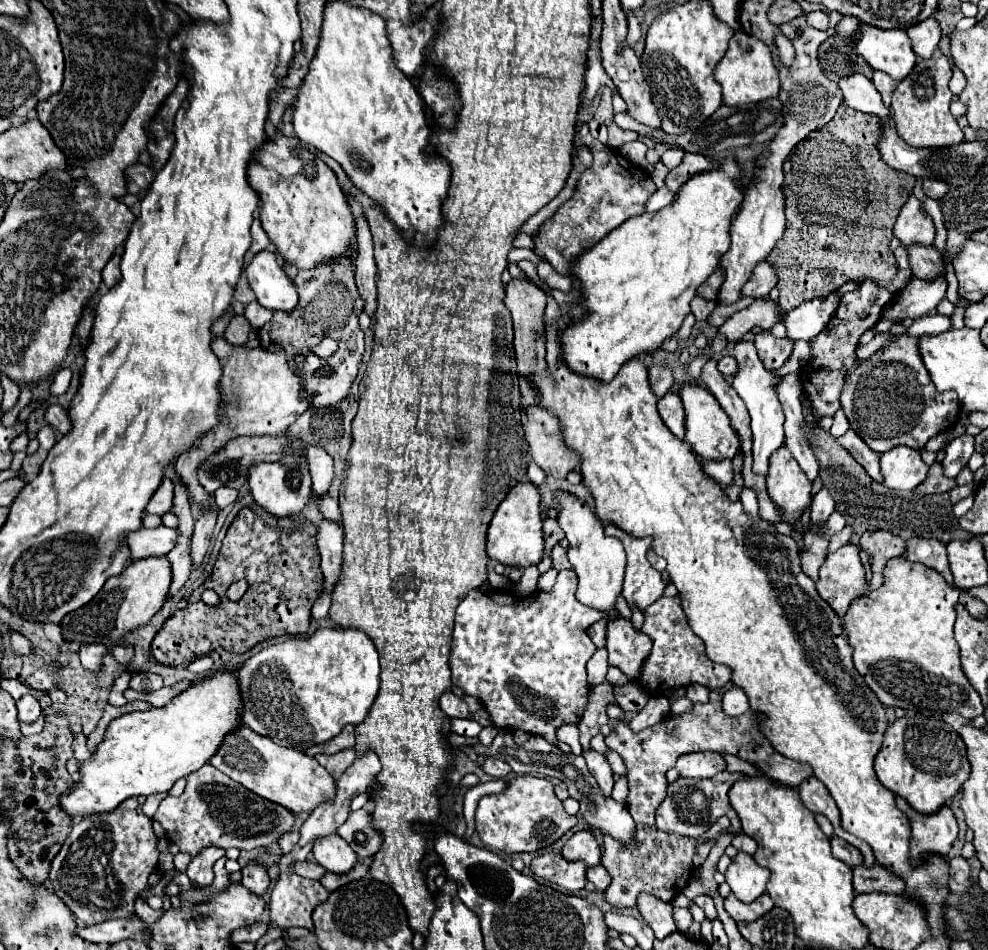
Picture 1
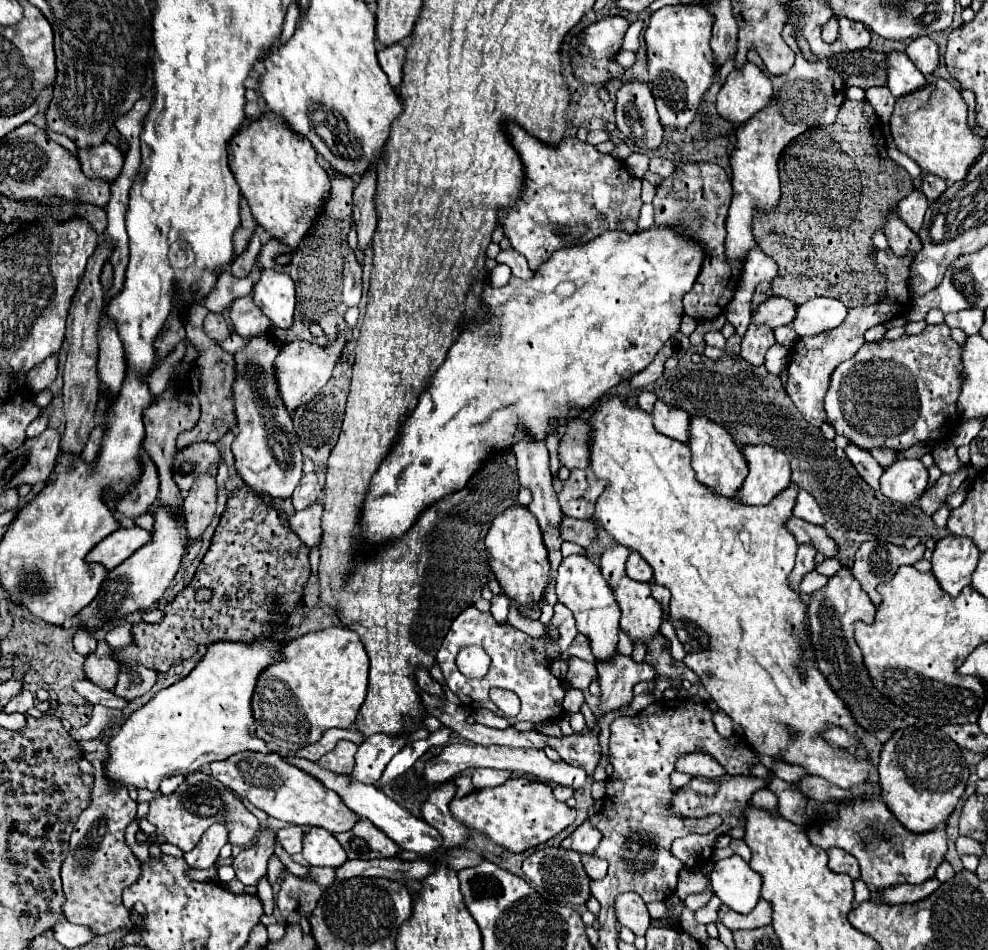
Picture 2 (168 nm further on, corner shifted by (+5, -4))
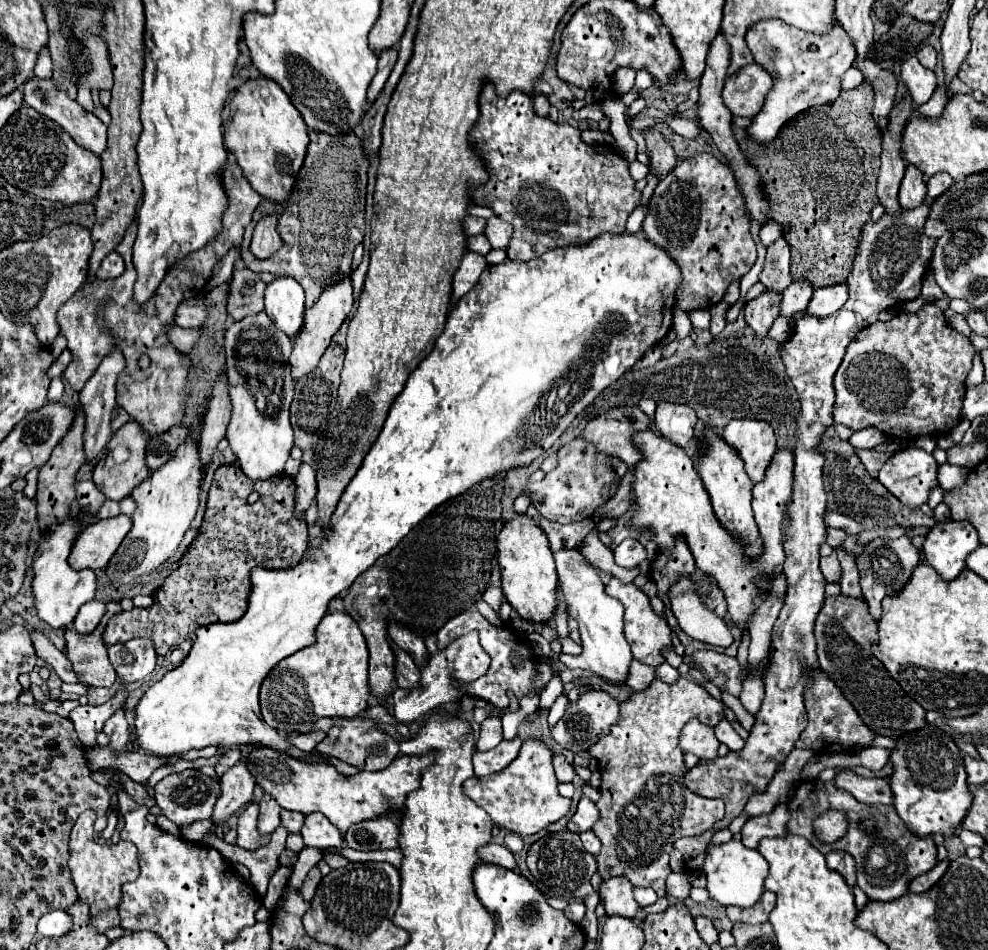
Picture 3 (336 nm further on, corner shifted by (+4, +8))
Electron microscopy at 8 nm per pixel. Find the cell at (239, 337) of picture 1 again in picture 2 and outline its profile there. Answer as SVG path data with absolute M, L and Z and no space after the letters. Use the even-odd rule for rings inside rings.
M207 313L205 321L203 321L203 331L213 341L223 341L223 339L227 339L231 335L229 327L227 327L227 323L223 319L223 315L219 315L219 313Z

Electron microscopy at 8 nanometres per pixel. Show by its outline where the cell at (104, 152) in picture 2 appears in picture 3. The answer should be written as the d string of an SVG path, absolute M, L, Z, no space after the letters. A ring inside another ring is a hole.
M30 79L30 81L26 81L26 83L24 83L24 101L26 101L30 107L34 107L38 113L42 113L42 115L50 117L52 121L56 121L80 147L90 149L90 151L96 153L96 155L102 155L102 153L106 151L106 147L108 147L108 143L106 143L106 125L104 125L96 115L84 111L84 109L82 109L76 101L72 101L64 91L56 91L52 79L48 79L48 81L40 81L40 79Z

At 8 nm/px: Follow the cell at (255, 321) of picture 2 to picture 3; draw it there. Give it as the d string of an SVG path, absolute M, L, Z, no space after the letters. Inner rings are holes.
M234 269L226 305L228 315L234 321L240 321L246 315L256 315L264 311L264 287L266 283L258 277L258 273L250 269Z

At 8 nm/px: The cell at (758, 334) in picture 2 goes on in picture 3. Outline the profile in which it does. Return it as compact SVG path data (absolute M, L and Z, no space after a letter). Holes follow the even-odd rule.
M766 291L758 299L748 301L744 307L746 323L748 327L752 327L758 339L766 337L778 315L780 315L780 293L776 291Z

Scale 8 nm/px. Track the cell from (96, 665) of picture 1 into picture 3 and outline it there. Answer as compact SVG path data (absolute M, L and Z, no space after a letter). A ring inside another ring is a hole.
M90 601L90 603L82 605L80 611L78 611L78 615L76 615L76 619L74 619L74 623L72 623L74 629L78 633L82 633L82 635L92 633L96 629L100 617L104 615L104 611L106 611L106 605L98 603L98 601Z

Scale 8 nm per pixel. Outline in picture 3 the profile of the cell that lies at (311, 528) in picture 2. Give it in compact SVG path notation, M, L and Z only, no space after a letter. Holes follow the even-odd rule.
M302 463L298 475L296 475L296 515L302 515L308 511L312 501L316 499L316 473L310 465Z

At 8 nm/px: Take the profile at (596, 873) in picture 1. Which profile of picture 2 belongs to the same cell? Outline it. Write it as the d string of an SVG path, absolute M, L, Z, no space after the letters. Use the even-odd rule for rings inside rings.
M581 855L581 861L591 879L603 879L603 875L607 875L607 861L595 855Z

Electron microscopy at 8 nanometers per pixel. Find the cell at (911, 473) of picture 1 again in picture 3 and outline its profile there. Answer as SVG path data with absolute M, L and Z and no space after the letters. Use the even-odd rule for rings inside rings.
M910 447L894 453L880 469L878 481L902 501L902 505L916 509L928 501L928 491L938 485L938 465L934 457L922 449Z

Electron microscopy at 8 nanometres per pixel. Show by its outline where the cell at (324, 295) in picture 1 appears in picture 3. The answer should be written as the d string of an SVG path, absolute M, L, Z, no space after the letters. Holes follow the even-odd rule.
M318 133L318 141L312 141L308 145L308 155L304 161L304 167L298 175L296 187L292 191L292 199L284 205L276 205L272 201L264 201L252 219L252 225L246 227L244 241L242 241L242 261L248 269L260 273L268 271L272 275L290 275L294 277L306 291L306 307L314 307L316 299L322 295L324 287L330 287L332 283L338 283L340 279L348 279L352 275L352 251L364 237L364 203L366 203L366 171L368 161L362 153L362 141L354 135L324 135ZM276 215L278 217L278 233L284 239L284 247L274 253L270 259L256 259L250 253L250 237L256 227L256 223L266 217Z

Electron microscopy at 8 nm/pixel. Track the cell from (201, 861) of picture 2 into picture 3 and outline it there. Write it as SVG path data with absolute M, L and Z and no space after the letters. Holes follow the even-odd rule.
M244 763L234 765L232 769L228 769L220 777L222 795L218 797L214 813L212 813L212 819L210 819L214 829L220 823L226 823L234 813L244 809L252 801L254 785L256 785L256 781L254 781L254 777L250 775L250 771L246 769Z

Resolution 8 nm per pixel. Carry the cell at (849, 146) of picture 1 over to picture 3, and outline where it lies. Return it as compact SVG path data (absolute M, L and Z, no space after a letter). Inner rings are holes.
M862 83L852 91L842 91L830 105L812 107L796 115L780 129L778 137L768 147L762 147L748 137L740 141L744 157L760 175L760 189L768 201L768 219L774 219L782 227L782 237L792 249L790 275L794 281L804 279L814 287L826 287L846 283L852 273L860 229L870 219L872 207L878 203L874 185L882 153L882 131L872 119L872 99L872 85Z

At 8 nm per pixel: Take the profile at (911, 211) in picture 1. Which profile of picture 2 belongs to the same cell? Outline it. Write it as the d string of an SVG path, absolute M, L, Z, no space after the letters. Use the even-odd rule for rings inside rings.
M913 189L905 199L899 201L899 217L909 225L911 231L919 231L921 223L923 223L923 215L929 207L929 201L927 197L919 191L919 189Z

